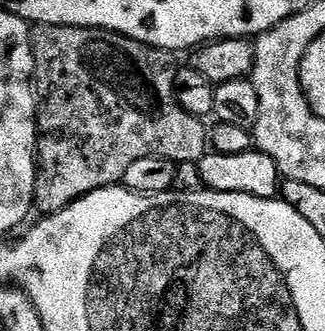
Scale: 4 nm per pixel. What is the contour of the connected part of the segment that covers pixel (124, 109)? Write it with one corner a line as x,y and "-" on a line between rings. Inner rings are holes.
35,24
30,31
30,46
34,56
34,80
36,96
38,98
38,170
36,171
36,183
34,184
34,209
42,215
59,213
66,209
76,199
88,195
97,189
106,189
110,185
117,185
124,179
124,171
137,163
139,159
149,157
163,157
175,163
183,161
197,161
208,151
208,125
201,117
188,115
184,107
176,99
174,90
174,75
176,64
169,52
165,49
157,49
155,45
145,45
131,37
125,37
119,33
113,33
107,29
89,29
88,27
76,27
75,25
40,25

